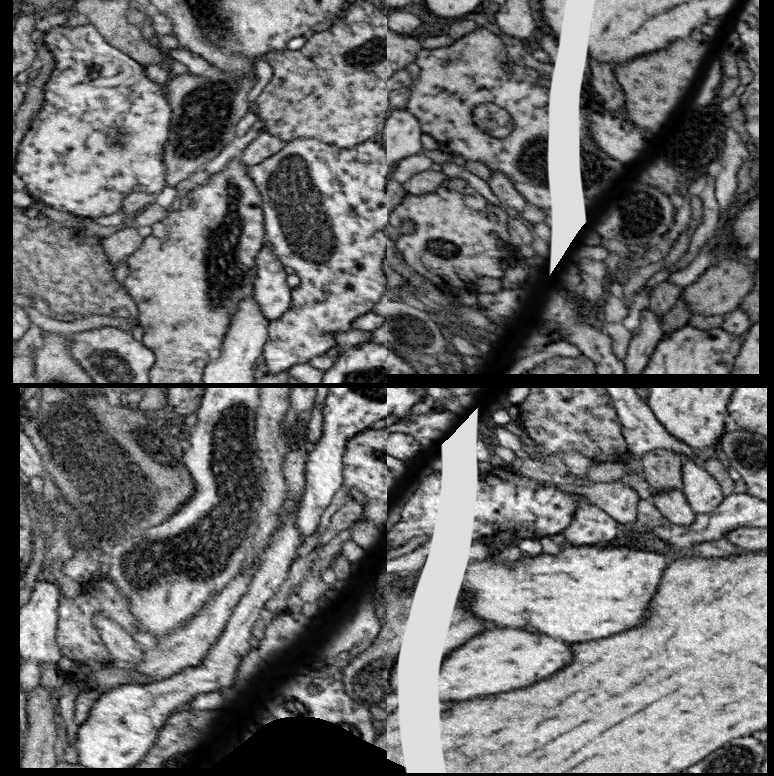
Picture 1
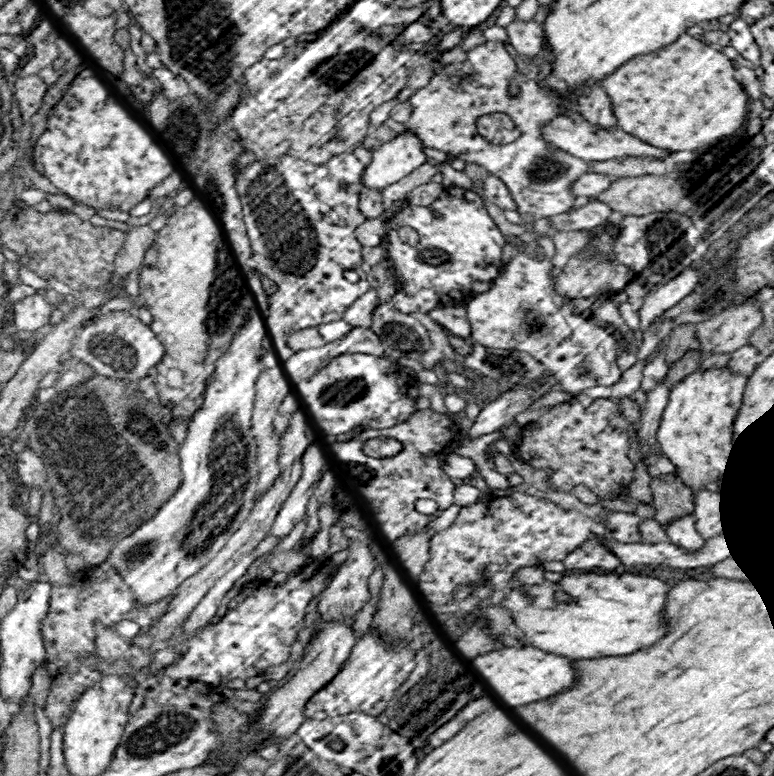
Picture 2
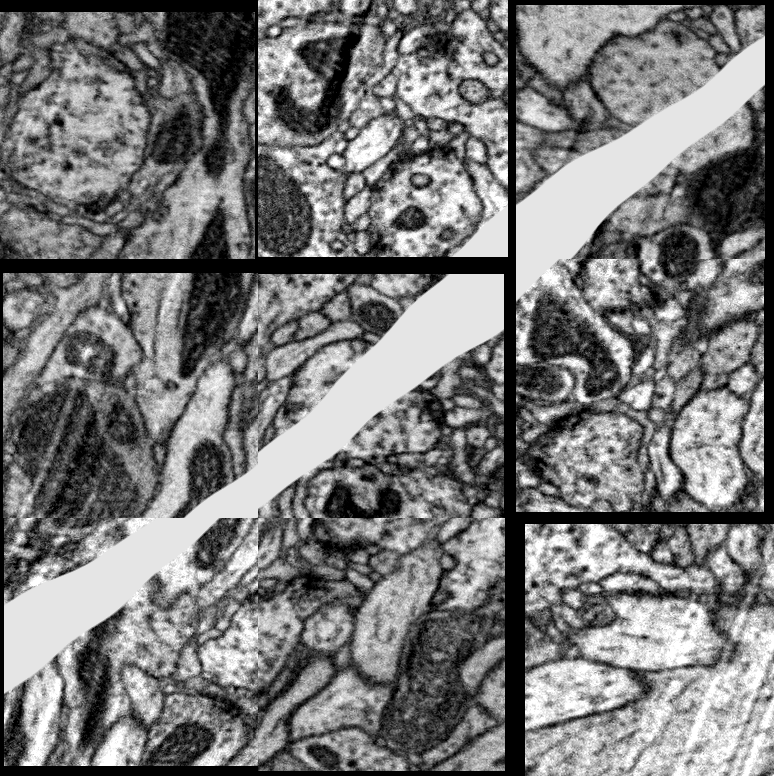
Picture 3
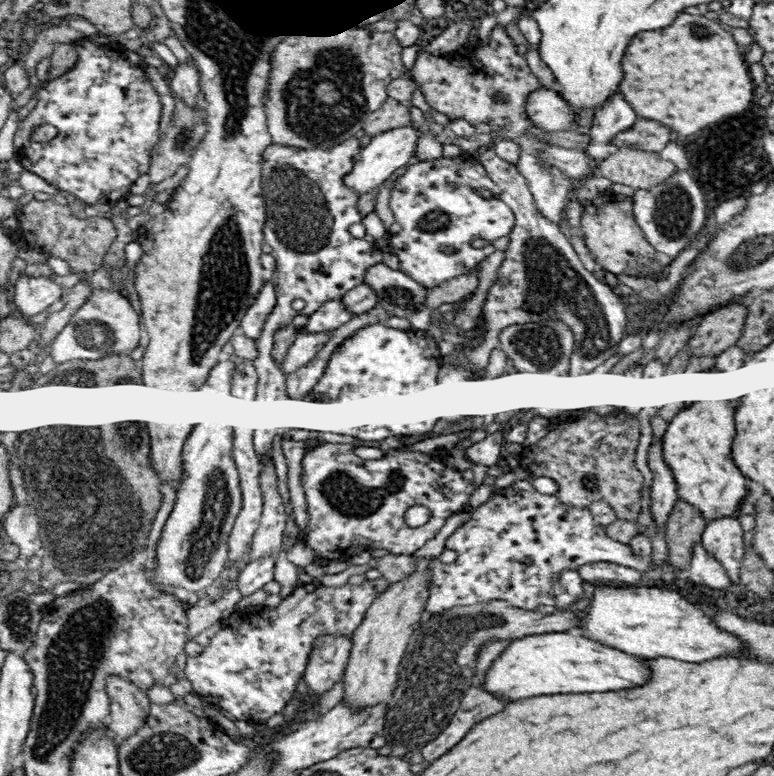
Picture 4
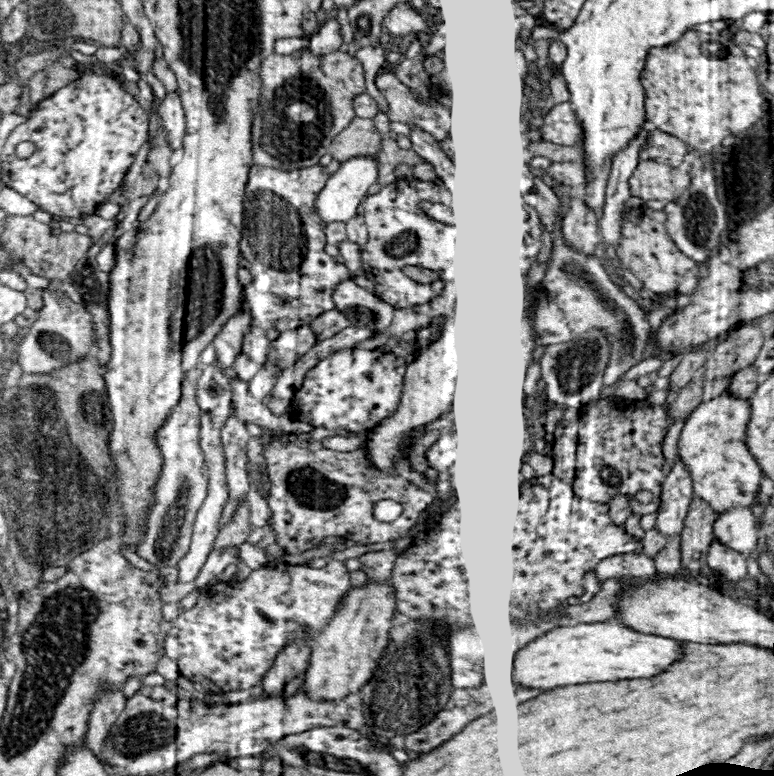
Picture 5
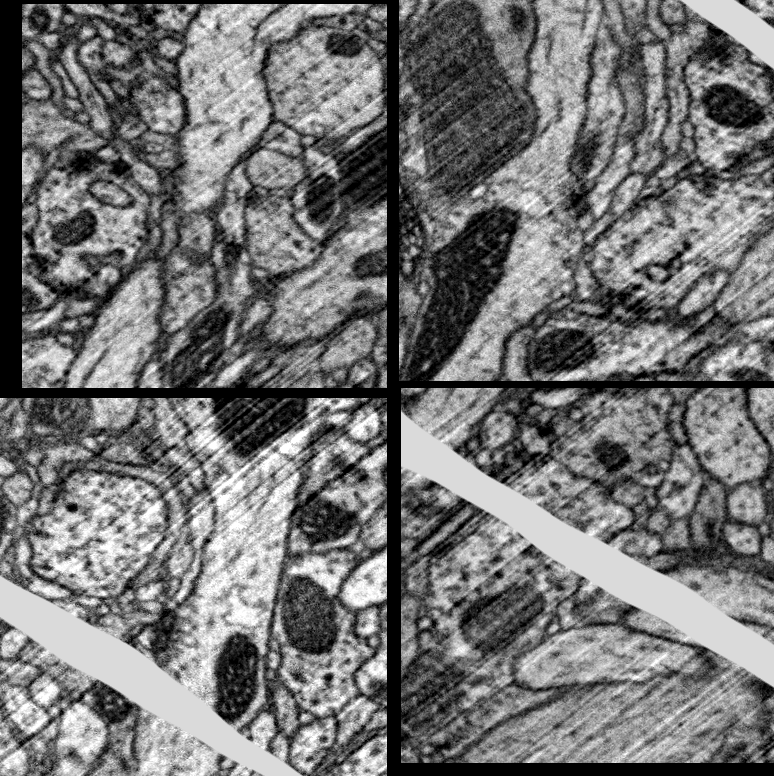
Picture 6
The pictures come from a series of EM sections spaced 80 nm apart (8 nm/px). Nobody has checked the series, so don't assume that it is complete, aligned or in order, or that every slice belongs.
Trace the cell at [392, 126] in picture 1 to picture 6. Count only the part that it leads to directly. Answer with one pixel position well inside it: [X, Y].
[372, 583]

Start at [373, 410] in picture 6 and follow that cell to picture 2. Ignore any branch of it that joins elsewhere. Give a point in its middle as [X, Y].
[369, 15]

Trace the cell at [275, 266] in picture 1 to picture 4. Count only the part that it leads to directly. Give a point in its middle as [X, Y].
[252, 320]

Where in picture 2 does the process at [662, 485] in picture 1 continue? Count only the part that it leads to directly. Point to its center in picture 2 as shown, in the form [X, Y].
[672, 500]

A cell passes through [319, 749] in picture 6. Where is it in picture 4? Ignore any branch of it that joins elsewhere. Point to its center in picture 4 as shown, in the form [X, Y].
[327, 317]

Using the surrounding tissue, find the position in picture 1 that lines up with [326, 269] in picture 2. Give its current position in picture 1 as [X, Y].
[349, 264]

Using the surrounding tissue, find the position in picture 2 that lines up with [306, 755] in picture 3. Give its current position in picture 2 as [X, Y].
[316, 742]

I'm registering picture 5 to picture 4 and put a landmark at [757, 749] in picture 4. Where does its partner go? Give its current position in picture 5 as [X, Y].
[771, 726]

